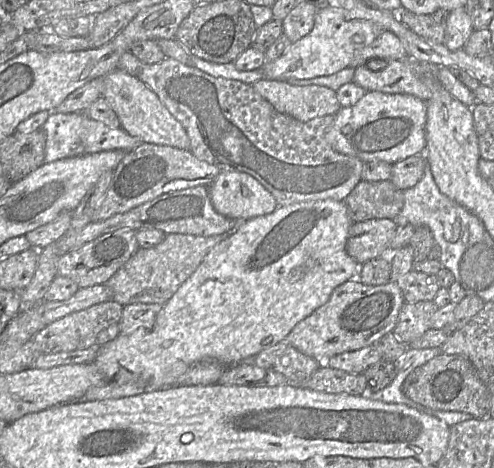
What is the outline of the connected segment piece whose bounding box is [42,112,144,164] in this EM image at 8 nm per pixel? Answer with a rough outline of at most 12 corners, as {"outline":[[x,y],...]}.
{"outline":[[84,112],[55,113],[42,126],[44,163],[141,142]]}

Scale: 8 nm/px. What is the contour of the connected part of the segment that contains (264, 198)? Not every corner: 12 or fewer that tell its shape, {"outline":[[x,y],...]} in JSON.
{"outline":[[221,171],[208,187],[234,222],[269,214],[273,195],[246,173]]}

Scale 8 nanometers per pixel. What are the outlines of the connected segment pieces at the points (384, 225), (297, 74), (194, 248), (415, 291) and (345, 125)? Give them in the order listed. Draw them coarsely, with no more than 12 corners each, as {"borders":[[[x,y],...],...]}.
{"borders":[[[392,219],[353,222],[347,254],[360,266],[388,256]],[[320,7],[309,34],[264,63],[265,80],[328,76],[383,30]],[[167,234],[105,283],[111,300],[164,306],[228,234]],[[413,269],[398,279],[406,303],[433,301],[436,275]],[[366,92],[325,135],[337,152],[395,164],[426,151],[427,103]]]}

